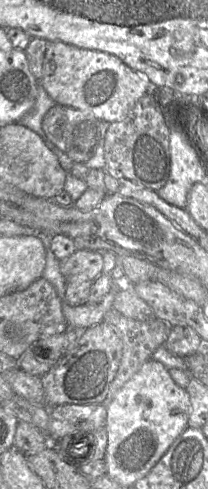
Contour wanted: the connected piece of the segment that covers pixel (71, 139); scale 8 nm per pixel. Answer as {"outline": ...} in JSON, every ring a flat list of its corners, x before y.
{"outline":[[54,105,42,119,42,129,74,163,85,163,100,141,100,120,83,111]]}

